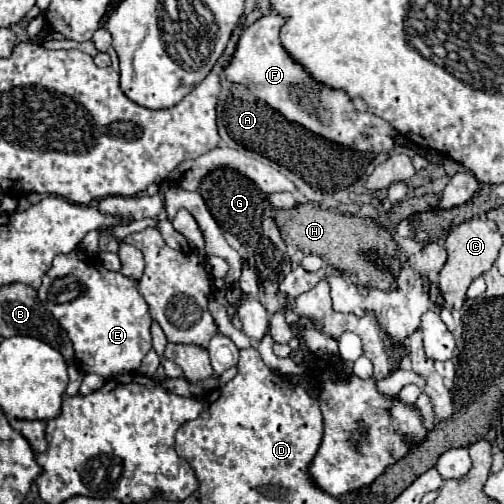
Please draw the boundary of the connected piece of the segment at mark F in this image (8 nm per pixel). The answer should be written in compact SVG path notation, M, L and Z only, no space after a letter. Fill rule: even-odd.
M271 12L245 28L237 44L237 54L233 56L233 62L225 68L225 80L247 86L257 98L265 100L289 122L295 122L337 146L355 152L375 154L389 154L391 150L395 150L395 138L399 132L389 122L371 112L357 112L347 92L317 82L297 60L291 58L291 54L283 48L279 40L279 30L283 24L285 18Z

